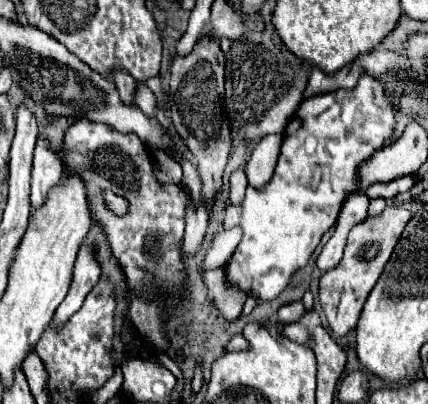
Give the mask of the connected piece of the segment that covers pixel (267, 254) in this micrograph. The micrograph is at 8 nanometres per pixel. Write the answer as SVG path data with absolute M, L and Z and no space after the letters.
M368 74L360 76L354 90L336 90L302 100L302 104L296 108L296 112L286 124L282 150L272 180L262 188L248 186L244 202L238 206L230 206L226 210L224 228L240 226L244 230L236 252L226 264L228 282L238 286L242 292L256 294L260 302L276 298L286 288L294 272L308 264L324 232L336 224L344 200L350 194L358 192L358 168L372 154L376 154L376 150L382 150L382 146L394 134L394 130L394 106L386 98L382 82Z

